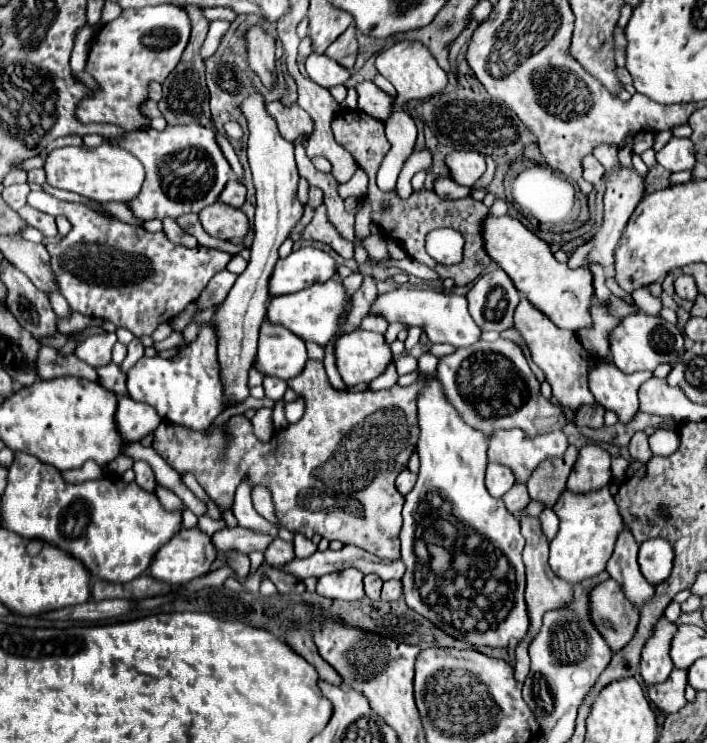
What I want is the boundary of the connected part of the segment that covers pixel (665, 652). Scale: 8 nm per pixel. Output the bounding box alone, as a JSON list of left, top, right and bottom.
[641,616,679,686]

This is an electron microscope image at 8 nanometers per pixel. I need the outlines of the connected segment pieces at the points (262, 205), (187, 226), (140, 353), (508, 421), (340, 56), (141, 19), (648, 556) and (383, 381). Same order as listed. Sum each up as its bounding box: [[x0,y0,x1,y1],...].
[[213,94,305,406],[177,214,245,254],[120,338,144,373],[437,338,567,438],[325,24,357,70],[77,4,189,132],[639,538,673,586],[368,361,399,391]]

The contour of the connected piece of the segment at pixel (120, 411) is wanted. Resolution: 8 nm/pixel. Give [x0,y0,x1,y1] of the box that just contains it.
[115,396,159,440]

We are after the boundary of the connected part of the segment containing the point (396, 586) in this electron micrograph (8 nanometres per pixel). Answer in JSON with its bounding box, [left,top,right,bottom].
[381,580,403,602]

